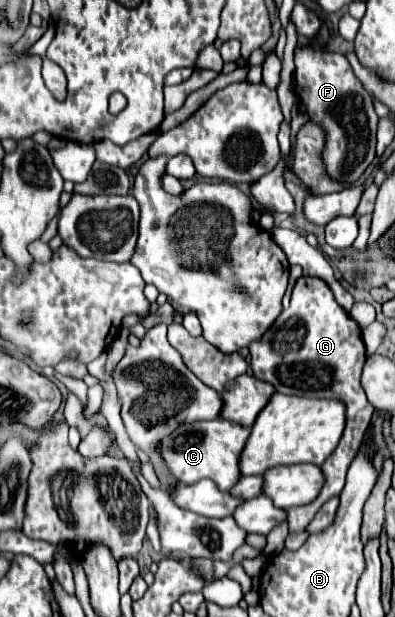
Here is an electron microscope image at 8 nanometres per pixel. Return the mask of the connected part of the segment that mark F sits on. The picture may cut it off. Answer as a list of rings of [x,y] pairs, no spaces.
[[[297,47],[293,77],[295,95],[305,105],[309,121],[321,125],[325,131],[325,147],[321,151],[325,173],[339,183],[357,183],[375,159],[377,115],[371,95],[365,87],[361,87],[361,81],[353,75],[353,69],[343,53]]]

